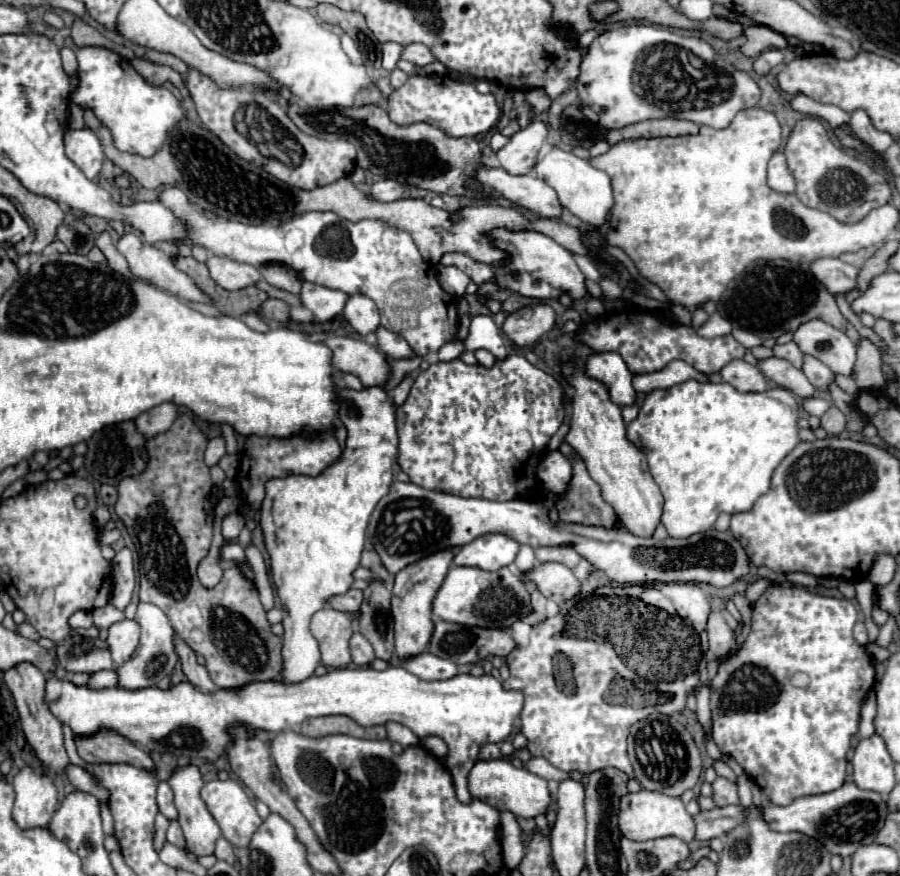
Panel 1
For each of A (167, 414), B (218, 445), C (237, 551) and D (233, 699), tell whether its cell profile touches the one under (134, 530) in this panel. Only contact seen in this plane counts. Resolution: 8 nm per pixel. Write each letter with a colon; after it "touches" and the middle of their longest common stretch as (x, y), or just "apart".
A: touches (165, 431)
B: touches (204, 453)
C: touches (244, 574)
D: touches (248, 684)

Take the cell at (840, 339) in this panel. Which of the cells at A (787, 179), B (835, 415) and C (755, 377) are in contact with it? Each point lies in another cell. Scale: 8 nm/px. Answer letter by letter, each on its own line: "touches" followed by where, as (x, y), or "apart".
A: apart
B: apart
C: apart

